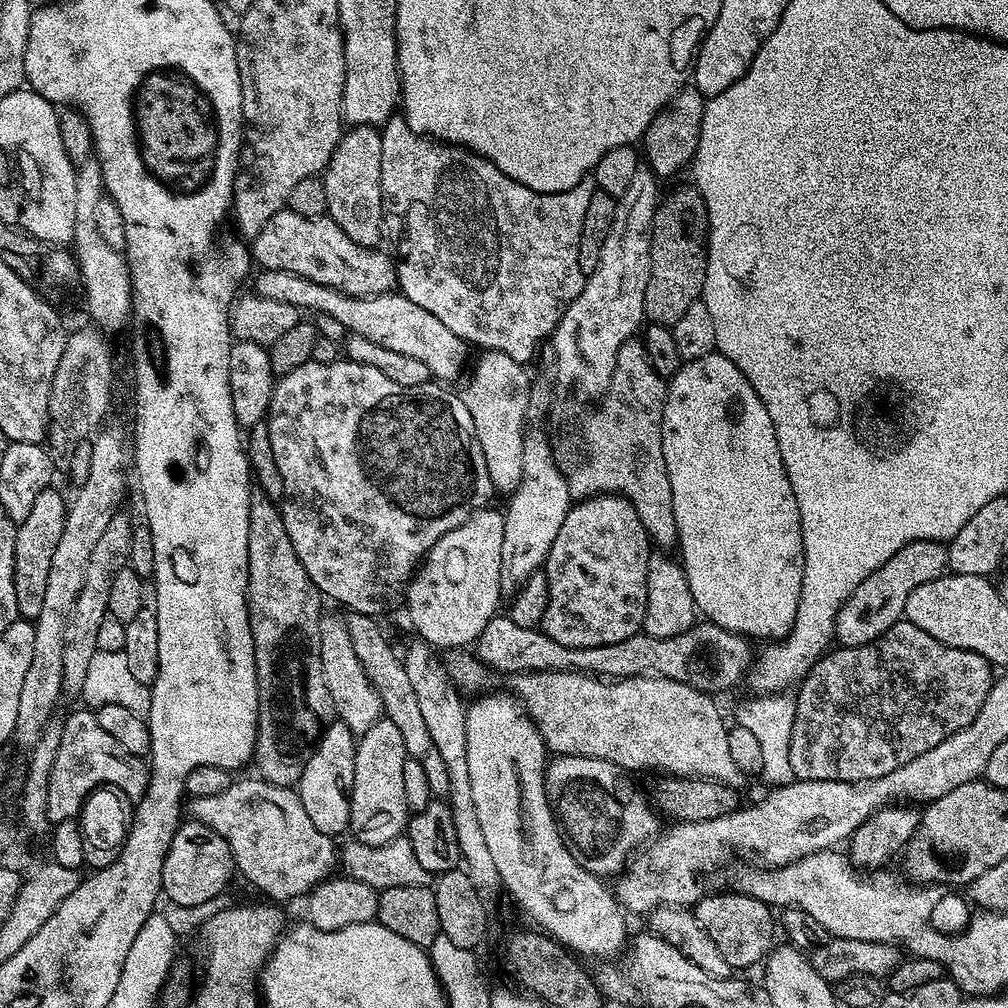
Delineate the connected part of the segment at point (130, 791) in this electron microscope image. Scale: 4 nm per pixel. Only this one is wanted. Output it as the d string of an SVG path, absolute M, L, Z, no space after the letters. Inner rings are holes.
M84 711L88 712L72 712L69 716L63 717L62 746L58 746L58 758L54 758L54 770L50 770L50 792L46 794L48 819L53 825L58 822L77 819L81 808L84 806L84 799L95 788L101 786L120 788L133 802L139 801L144 791L148 789L149 765L141 757L130 754L130 750L126 750L126 746L118 743L111 734L106 734L106 730L102 730L102 726L98 726L95 711Z

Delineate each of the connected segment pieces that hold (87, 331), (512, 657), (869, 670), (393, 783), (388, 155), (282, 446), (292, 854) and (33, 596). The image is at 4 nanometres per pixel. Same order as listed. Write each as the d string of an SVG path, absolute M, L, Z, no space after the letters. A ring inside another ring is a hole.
M95 326L87 327L69 335L50 386L46 444L51 455L60 462L70 459L78 442L89 439L105 423L104 415L112 398L112 371L116 364L112 361L109 337Z
M497 614L482 630L474 645L474 655L489 669L497 668L507 674L522 672L587 672L597 678L623 678L626 676L665 676L674 682L682 682L694 686L709 694L724 692L736 683L743 681L754 659L754 648L747 639L736 632L726 630L711 622L697 622L690 630L678 634L674 638L654 638L647 634L637 634L622 642L614 642L610 646L590 646L589 648L567 648L554 638L550 638L540 628L523 628L518 626L507 614Z
M903 618L894 626L890 626L890 630L886 630L881 636L862 646L833 647L825 652L820 657L820 661L804 675L804 679L798 685L800 693L795 693L794 696L796 713L794 714L794 730L790 738L790 766L794 766L796 779L837 780L838 782L857 784L860 780L882 778L886 774L898 770L898 766L906 766L906 762L926 754L926 750L934 750L934 746L938 746L938 742L950 738L950 734L970 726L970 722L974 722L974 718L978 718L978 710L982 710L982 702L986 702L986 694L990 694L992 689L994 679L992 672L994 672L993 665L989 664L987 658L982 654L946 646L942 642L938 642L938 638L930 638L930 634L926 634L926 630L918 630L918 626L914 626L914 622Z
M387 718L374 722L374 726L370 726L370 730L357 739L348 823L355 839L370 846L382 846L407 829L410 813L406 806L406 789L402 783L402 766L406 766L408 759L408 751L398 726L394 726L394 722Z
M394 114L380 128L382 138L382 214L384 215L383 235L386 237L387 247L396 266L396 283L399 291L414 306L422 306L422 310L430 310L438 322L443 322L447 328L454 330L458 338L462 338L469 345L477 344L477 349L490 352L505 352L514 358L514 362L522 365L529 363L528 359L536 352L542 340L547 341L556 328L562 314L582 294L582 286L586 273L580 269L578 250L580 249L580 235L582 222L586 222L586 209L590 206L590 198L596 193L596 177L589 174L565 192L540 192L530 186L522 186L522 182L514 182L514 178L506 178L494 162L482 158L477 152L462 148L459 144L446 144L427 136L418 136L410 130L403 115Z
M339 358L329 364L307 360L276 381L266 423L271 449L274 450L278 471L282 474L284 494L278 507L286 522L286 534L290 534L294 554L298 554L298 562L306 566L306 574L310 574L310 582L314 582L321 597L328 599L329 596L330 599L345 604L348 612L380 618L383 612L388 612L399 604L401 607L408 590L408 581L429 550L436 545L438 538L462 526L462 522L466 522L480 508L489 507L491 500L488 499L494 496L490 474L486 474L486 458L482 458L482 446L478 446L478 434L474 434L474 418L470 418L470 410L466 410L459 394L455 391L447 392L444 388L447 387L436 382L413 388L398 386L398 382L390 382L382 370L374 370L374 366L362 366L347 358Z
M263 778L255 779L233 779L222 794L210 794L210 798L191 797L187 801L187 815L226 838L226 846L230 846L230 854L236 863L236 872L244 875L258 891L265 892L269 901L284 902L280 900L307 897L316 885L333 875L332 867L335 869L338 864L337 845L332 845L335 844L333 837L322 834L322 830L310 822L306 806L302 806L302 798L295 787L283 788Z
M49 486L42 490L42 494L38 494L26 522L17 527L14 542L14 598L18 598L18 610L25 620L34 622L42 610L54 546L58 546L58 538L62 538L62 526L66 522L67 513L66 496L64 500L56 486Z

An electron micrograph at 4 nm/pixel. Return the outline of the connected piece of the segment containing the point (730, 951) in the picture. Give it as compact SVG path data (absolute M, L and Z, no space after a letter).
M735 890L720 892L717 896L706 894L694 905L694 911L702 930L710 934L710 942L718 946L722 958L726 958L726 962L734 970L748 968L751 964L759 965L774 947L772 939L776 932L778 936L778 924L774 919L773 909L758 902L758 898L750 898Z

